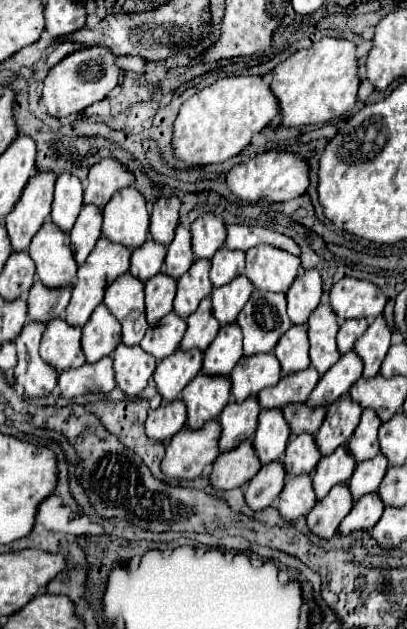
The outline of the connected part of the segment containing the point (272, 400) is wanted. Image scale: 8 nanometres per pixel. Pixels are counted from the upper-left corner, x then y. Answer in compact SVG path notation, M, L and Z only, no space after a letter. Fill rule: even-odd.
M313 367L281 377L281 381L275 387L259 391L259 405L263 409L281 409L287 403L305 403L309 393L315 389L317 381L319 373L313 371Z

